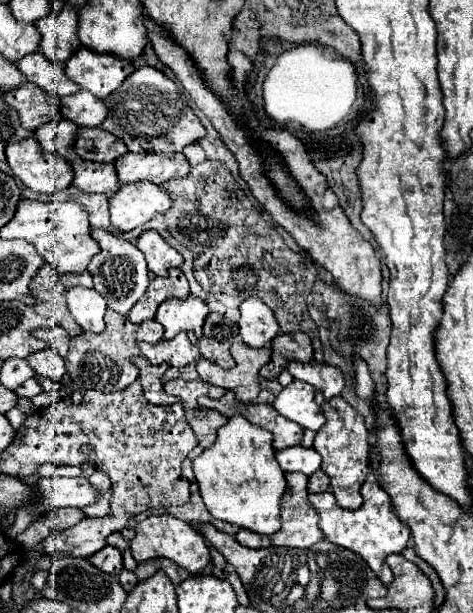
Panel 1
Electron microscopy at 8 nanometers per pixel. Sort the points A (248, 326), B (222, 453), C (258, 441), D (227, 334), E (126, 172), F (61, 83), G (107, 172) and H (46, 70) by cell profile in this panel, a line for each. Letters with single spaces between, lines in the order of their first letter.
A
B C
D
E
F H
G

